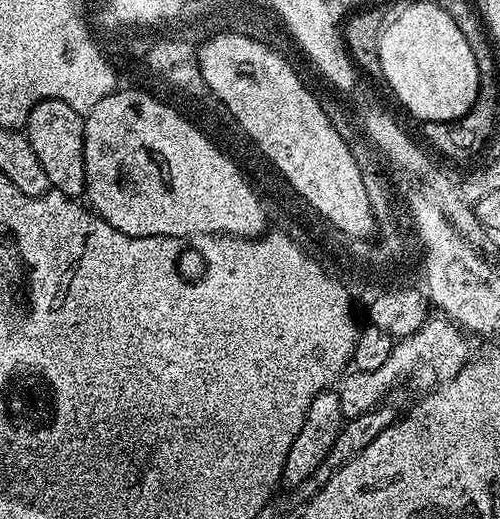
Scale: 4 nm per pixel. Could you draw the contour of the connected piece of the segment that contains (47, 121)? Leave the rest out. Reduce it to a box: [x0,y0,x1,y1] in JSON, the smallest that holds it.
[24,98,86,200]

